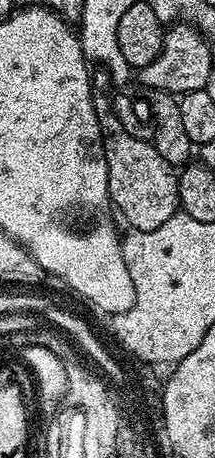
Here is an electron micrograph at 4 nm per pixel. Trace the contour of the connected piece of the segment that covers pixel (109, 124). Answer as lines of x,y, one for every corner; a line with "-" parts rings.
97,67
92,70
91,100
105,153
108,198
132,230
149,232
180,212
178,172
158,153
154,142
133,137
126,132
114,111
114,98
111,93
107,94
111,83
113,77
106,68

